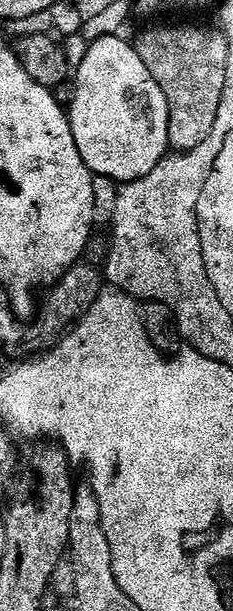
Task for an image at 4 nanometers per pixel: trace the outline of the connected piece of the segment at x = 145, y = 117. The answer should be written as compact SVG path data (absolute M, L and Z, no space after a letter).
M116 34L90 42L83 65L75 69L75 101L67 108L71 133L87 169L94 176L117 179L118 184L147 177L147 173L155 170L170 150L167 97L163 89L159 89L155 77L147 73L147 65L143 65L143 57L139 57L136 46L123 38Z

